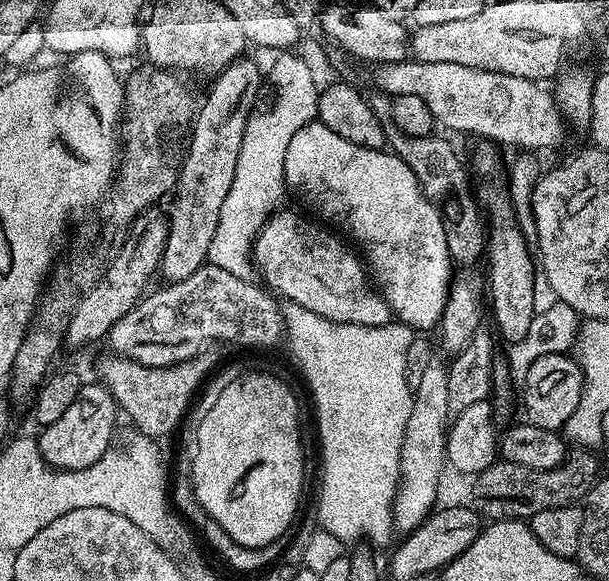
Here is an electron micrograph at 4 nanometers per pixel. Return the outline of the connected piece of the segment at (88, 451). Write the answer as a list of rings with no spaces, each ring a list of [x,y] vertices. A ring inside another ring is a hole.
[[[99,382],[85,383],[78,390],[78,398],[74,398],[74,403],[64,411],[62,418],[58,418],[58,422],[43,425],[41,432],[44,433],[38,436],[42,458],[50,467],[61,468],[63,472],[94,466],[94,462],[98,462],[98,458],[113,447],[116,416],[116,400],[110,390]]]

